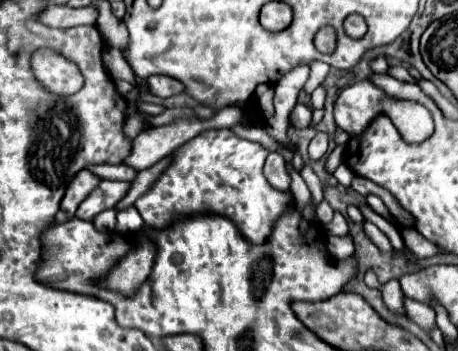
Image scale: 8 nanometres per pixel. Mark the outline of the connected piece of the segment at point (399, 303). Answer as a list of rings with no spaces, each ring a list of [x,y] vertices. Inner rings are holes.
[[[390,280],[385,284],[385,290],[381,290],[382,297],[387,308],[396,315],[406,315],[403,305],[404,294],[401,290],[399,281]]]

